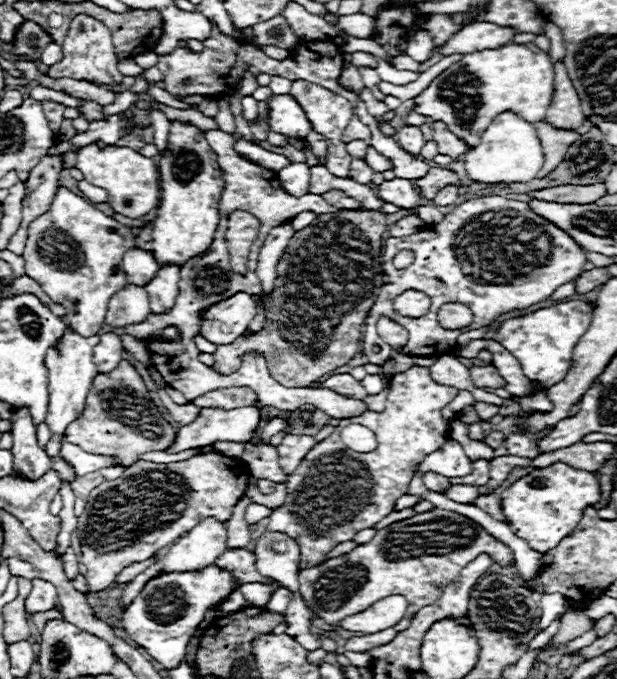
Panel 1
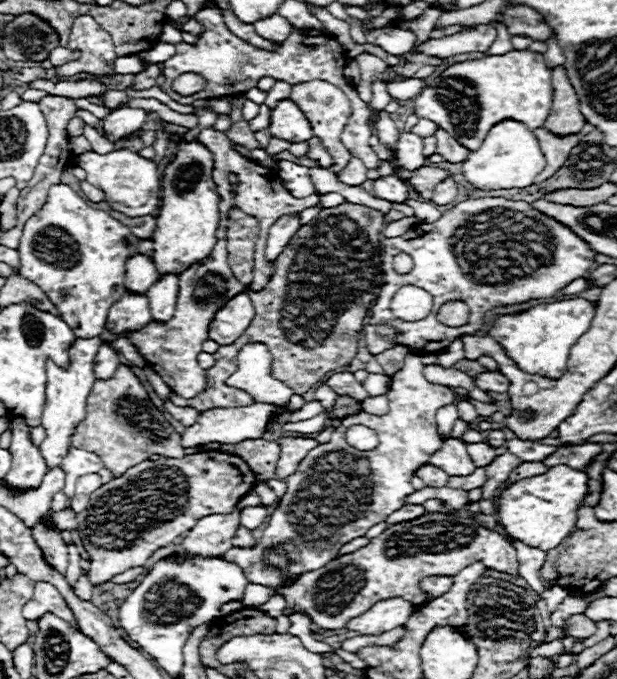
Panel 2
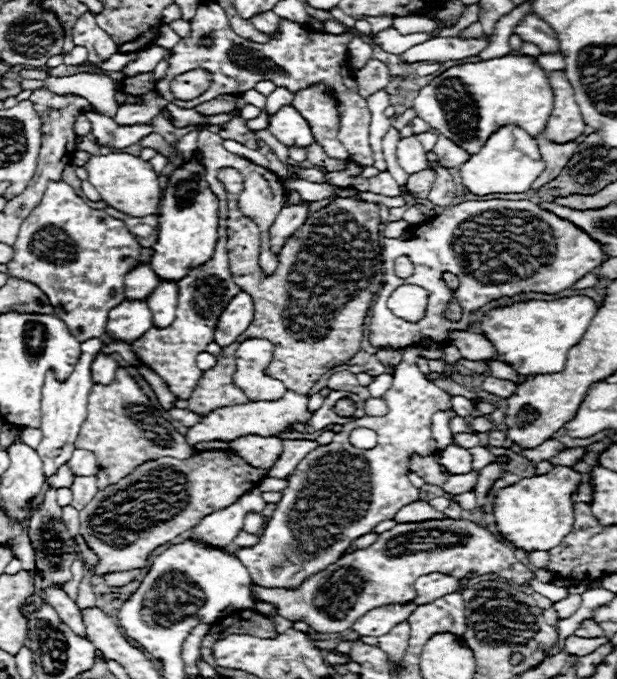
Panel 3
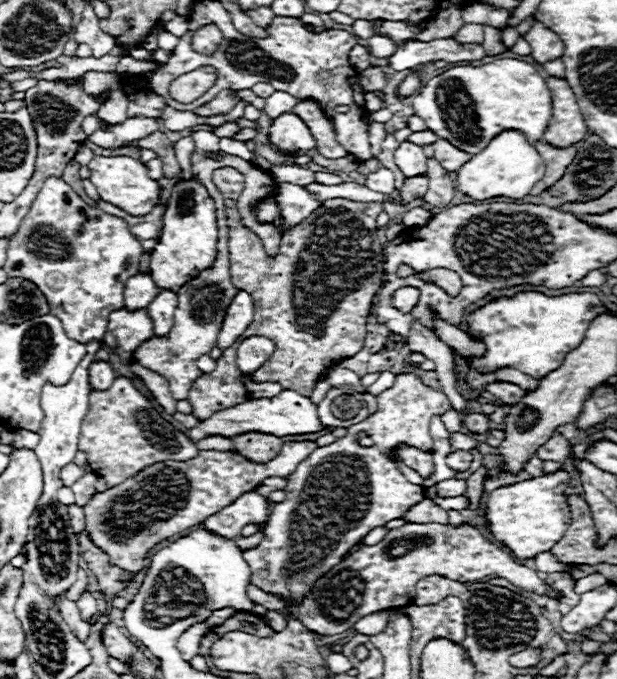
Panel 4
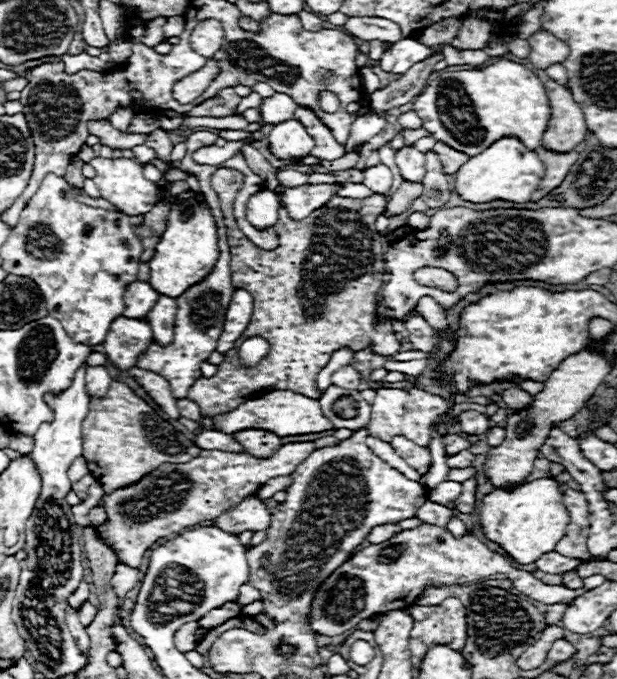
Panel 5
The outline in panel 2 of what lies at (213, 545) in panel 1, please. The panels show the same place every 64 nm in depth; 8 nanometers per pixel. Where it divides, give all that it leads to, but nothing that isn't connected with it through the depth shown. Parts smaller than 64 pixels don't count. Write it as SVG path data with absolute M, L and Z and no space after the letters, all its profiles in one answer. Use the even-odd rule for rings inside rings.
M250 490L230 514L210 514L188 532L184 542L176 548L176 552L194 552L204 556L222 556L228 548L232 548L232 538L240 526L240 512L248 506L264 506L258 492Z

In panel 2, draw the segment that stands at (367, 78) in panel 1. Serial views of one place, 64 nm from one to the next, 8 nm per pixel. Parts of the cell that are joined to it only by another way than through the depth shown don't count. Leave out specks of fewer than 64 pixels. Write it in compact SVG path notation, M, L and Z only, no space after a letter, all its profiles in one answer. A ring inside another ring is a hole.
M374 82L370 108L372 108L372 110L382 110L382 108L386 108L386 104L388 104L390 100L392 100L392 98L390 98L390 94L386 92L386 84L382 84L382 82Z

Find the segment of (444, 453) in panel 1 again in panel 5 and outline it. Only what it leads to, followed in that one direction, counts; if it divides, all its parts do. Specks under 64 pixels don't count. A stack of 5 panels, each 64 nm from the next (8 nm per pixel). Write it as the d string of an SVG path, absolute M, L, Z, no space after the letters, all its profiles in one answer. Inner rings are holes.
M462 450L460 454L448 458L448 466L450 466L450 468L468 468L468 466L474 464L474 458L476 458L476 456L474 456L470 450Z

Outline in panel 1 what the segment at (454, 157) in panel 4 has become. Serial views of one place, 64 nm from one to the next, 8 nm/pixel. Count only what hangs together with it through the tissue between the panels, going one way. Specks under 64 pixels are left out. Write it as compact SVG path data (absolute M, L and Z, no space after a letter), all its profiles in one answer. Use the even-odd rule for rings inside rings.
M434 122L434 142L438 144L438 154L446 154L454 160L458 160L462 154L468 152L466 144L462 140L458 140L448 128L446 124Z

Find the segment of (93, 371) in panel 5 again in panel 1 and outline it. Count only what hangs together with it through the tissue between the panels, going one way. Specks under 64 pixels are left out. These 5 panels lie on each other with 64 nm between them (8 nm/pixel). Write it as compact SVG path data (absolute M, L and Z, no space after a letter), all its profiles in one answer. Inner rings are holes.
M102 334L100 336L100 344L98 348L94 348L94 364L98 366L98 372L112 372L118 362L122 360L122 344L120 344L120 336L116 334Z

